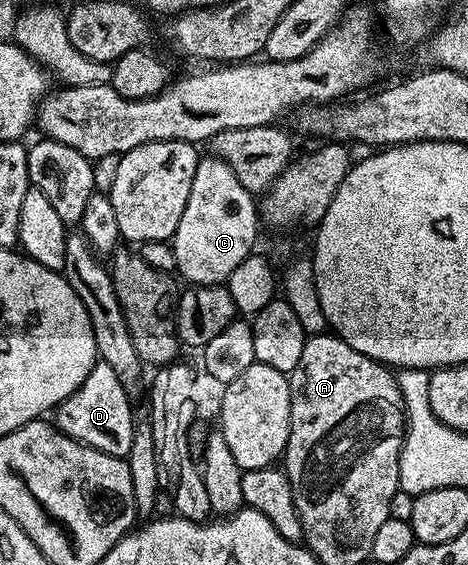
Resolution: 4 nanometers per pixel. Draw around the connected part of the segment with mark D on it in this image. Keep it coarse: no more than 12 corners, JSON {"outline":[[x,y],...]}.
{"outline":[[98,360],[57,406],[62,433],[128,458],[130,390]]}

